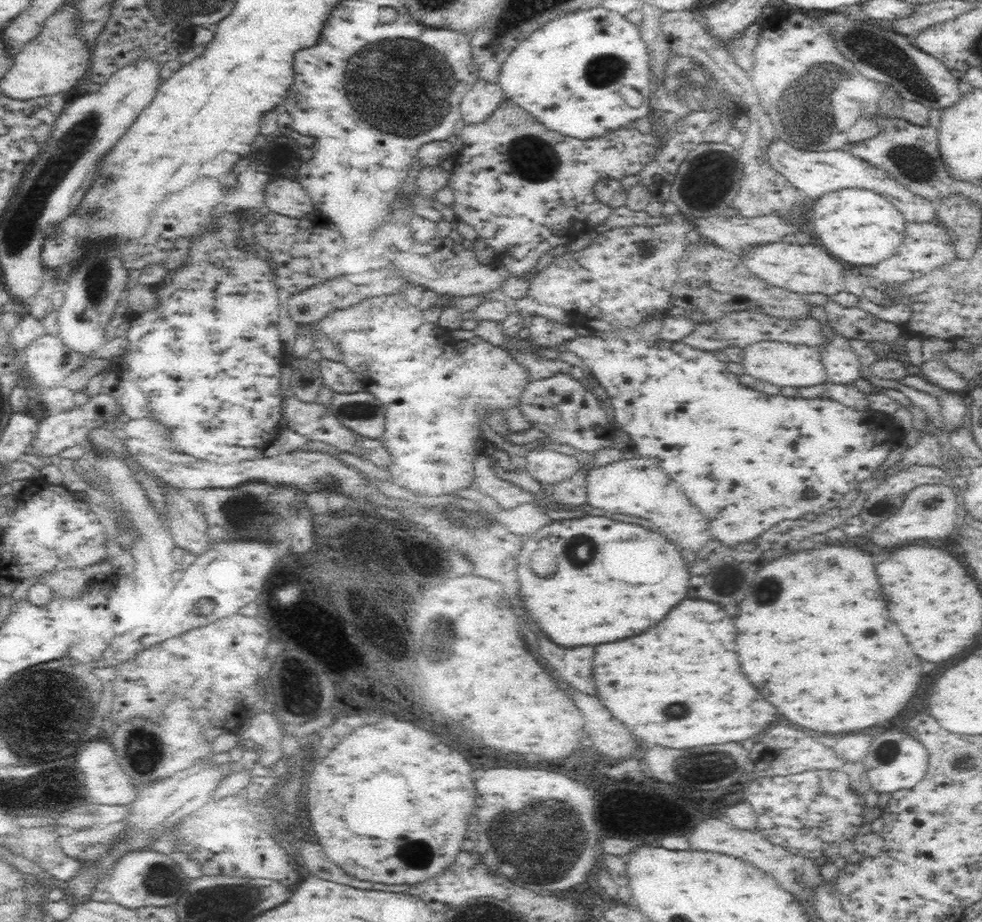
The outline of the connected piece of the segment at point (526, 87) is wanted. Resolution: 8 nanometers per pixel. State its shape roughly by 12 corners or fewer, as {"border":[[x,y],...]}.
{"border":[[578,10],[494,70],[508,100],[586,140],[645,123],[636,17]]}

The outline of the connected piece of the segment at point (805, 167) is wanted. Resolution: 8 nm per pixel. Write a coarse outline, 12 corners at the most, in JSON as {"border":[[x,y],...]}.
{"border":[[775,136],[772,169],[808,201],[840,188],[890,188],[848,146],[818,151]]}

